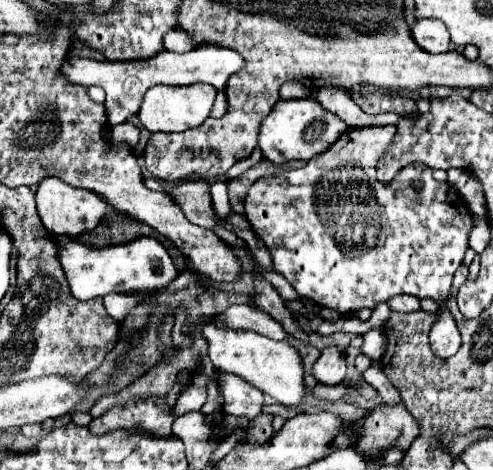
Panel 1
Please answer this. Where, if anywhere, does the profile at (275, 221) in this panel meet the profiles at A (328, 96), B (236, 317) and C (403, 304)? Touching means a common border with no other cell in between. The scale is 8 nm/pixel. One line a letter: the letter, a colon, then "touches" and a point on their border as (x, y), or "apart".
A: touches (368, 126)
B: apart
C: touches (404, 294)

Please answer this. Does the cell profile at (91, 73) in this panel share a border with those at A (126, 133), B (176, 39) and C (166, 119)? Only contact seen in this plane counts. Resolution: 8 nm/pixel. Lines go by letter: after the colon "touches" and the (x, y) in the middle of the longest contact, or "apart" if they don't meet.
A: touches (118, 123)
B: touches (178, 52)
C: touches (175, 85)

